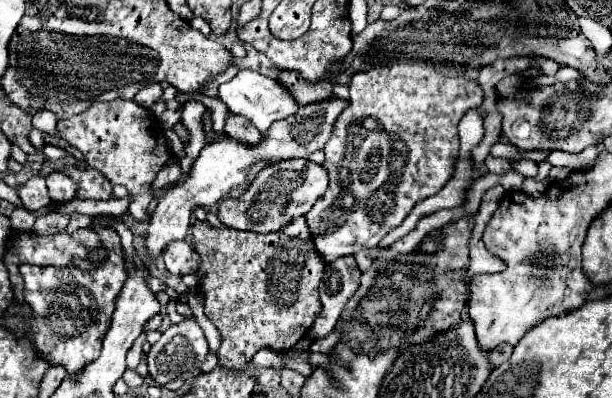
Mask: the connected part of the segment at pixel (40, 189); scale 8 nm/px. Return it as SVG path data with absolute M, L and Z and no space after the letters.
M35 174L33 178L27 180L27 184L17 188L23 208L29 212L35 212L39 208L43 208L45 204L49 204L49 198L45 198L45 178Z

